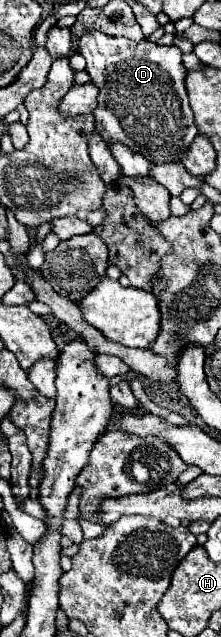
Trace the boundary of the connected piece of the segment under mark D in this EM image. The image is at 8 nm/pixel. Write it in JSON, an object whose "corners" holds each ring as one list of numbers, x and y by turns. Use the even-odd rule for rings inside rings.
{"corners":[[96,30,84,32,78,40,78,52,86,58,86,72,90,80,98,86,98,108,92,112,96,118,96,130,100,130,100,138,108,142,120,142,132,152,142,154,152,164,164,162,182,162,184,154,188,154,188,146,192,144,194,136,198,134,194,116,188,104,188,94,184,86,184,78,188,70,182,64,182,52,178,46,160,46,148,40,132,42,128,38,112,38,100,34]]}

